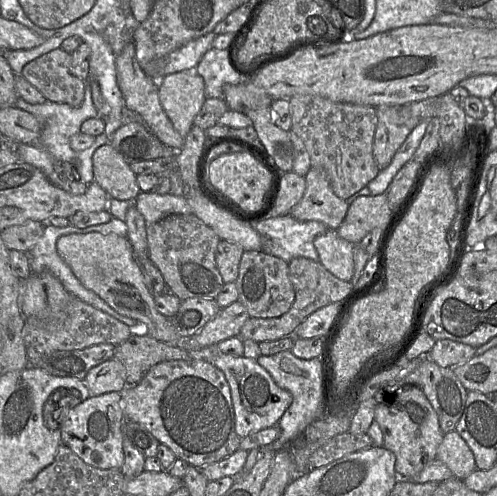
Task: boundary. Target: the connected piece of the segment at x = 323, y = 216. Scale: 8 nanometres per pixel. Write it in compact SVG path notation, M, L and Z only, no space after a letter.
M311 167L305 179L305 193L290 215L299 221L317 221L337 230L350 204L335 195L322 170Z

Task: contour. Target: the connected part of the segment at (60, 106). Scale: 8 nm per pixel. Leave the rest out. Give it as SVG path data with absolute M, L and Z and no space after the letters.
M88 84L86 85L84 100L78 107L49 100L42 104L30 104L22 98L17 100L15 106L34 115L43 125L38 145L17 144L16 152L21 162L30 164L39 169L46 175L50 182L57 187L59 186L59 178L54 170L54 161L72 162L75 164L77 172L79 173L79 181L87 185L94 182L93 154L100 146L111 143L111 140L103 133L96 136L93 145L86 150L75 151L70 146L71 137L80 133L82 123L89 118L98 117L98 111L93 104L92 92Z

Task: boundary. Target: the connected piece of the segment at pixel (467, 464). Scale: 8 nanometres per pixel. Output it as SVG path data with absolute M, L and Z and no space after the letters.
M457 431L444 434L436 458L460 480L464 480L477 469L473 452Z

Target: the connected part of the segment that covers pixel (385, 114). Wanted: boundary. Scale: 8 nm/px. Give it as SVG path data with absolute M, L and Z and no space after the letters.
M409 104L379 105L376 110L373 157L382 170L391 163L407 136L424 119L412 114Z

